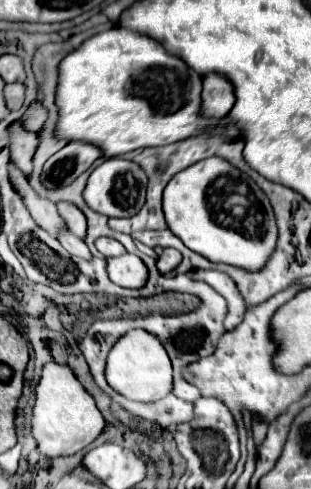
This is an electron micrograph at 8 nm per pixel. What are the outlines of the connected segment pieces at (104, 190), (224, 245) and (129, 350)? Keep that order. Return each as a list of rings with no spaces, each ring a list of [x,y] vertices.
[[[108,158],[90,174],[84,190],[84,200],[92,210],[104,216],[114,216],[114,218],[134,216],[140,212],[140,208],[146,202],[146,184],[148,184],[148,178],[136,162],[130,162],[124,158]]]
[[[206,158],[178,172],[164,190],[164,214],[168,228],[184,246],[210,262],[258,272],[276,248],[278,228],[268,196],[246,174],[242,182],[242,172],[232,168],[224,158]]]
[[[128,330],[112,346],[106,364],[106,380],[122,396],[138,402],[156,402],[172,390],[172,364],[162,342],[146,330]]]

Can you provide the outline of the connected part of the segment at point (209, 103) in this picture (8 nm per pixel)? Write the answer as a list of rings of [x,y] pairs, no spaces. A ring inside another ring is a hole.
[[[216,72],[206,74],[202,100],[204,100],[202,102],[202,114],[204,116],[214,116],[214,118],[226,116],[236,102],[234,86],[222,74],[216,74]]]

